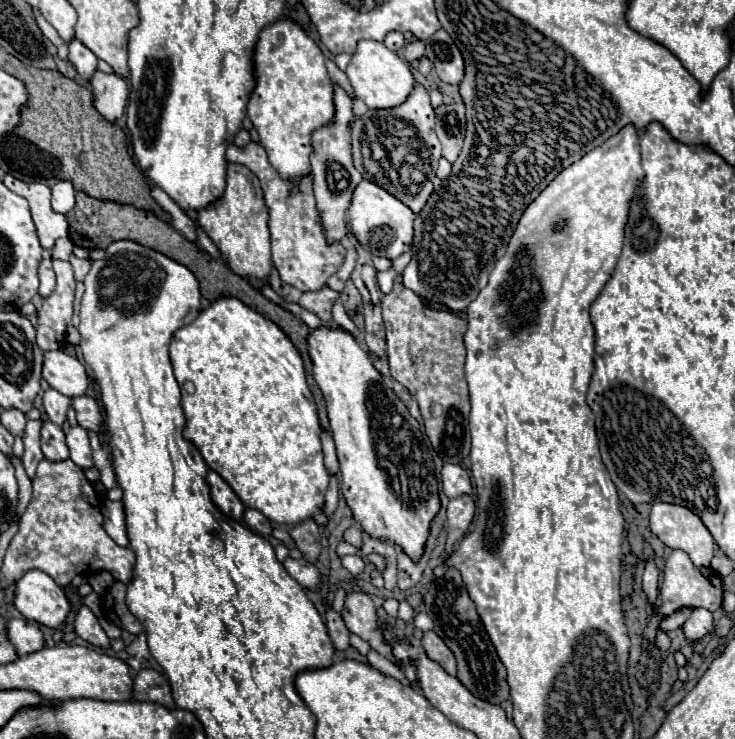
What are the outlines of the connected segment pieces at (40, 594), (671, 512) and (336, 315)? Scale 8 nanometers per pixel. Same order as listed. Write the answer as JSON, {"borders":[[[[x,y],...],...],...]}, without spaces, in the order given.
{"borders":[[[[32,569],[16,581],[16,609],[44,627],[62,627],[70,613],[70,603],[60,585],[44,571]]],[[[654,503],[650,511],[650,529],[666,547],[688,553],[696,567],[710,567],[714,539],[700,517],[690,509]]],[[[334,301],[334,305],[332,305],[332,319],[334,319],[342,329],[346,329],[348,333],[352,333],[354,337],[358,335],[356,325],[350,321],[350,317],[346,315],[346,311],[344,311],[344,307],[342,307],[340,301]]]]}

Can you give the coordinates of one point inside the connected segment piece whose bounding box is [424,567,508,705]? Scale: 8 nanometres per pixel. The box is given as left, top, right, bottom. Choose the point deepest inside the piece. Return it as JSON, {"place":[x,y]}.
{"place":[456,622]}

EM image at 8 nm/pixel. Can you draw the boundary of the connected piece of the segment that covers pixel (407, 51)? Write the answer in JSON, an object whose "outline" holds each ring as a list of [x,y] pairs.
{"outline":[[[416,39],[416,41],[412,41],[412,43],[408,43],[406,47],[404,47],[404,57],[406,57],[406,61],[416,61],[416,59],[420,59],[424,55],[424,43],[420,41],[420,39]]]}

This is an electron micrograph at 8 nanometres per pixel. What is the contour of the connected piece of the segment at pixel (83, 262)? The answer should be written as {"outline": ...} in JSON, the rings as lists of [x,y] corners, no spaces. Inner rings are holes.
{"outline":[[[70,257],[70,263],[72,263],[72,267],[74,267],[74,277],[76,277],[76,281],[82,281],[84,277],[86,277],[86,273],[90,271],[90,265],[92,265],[92,259],[90,257],[86,257],[86,259],[78,259],[78,257]]]}

